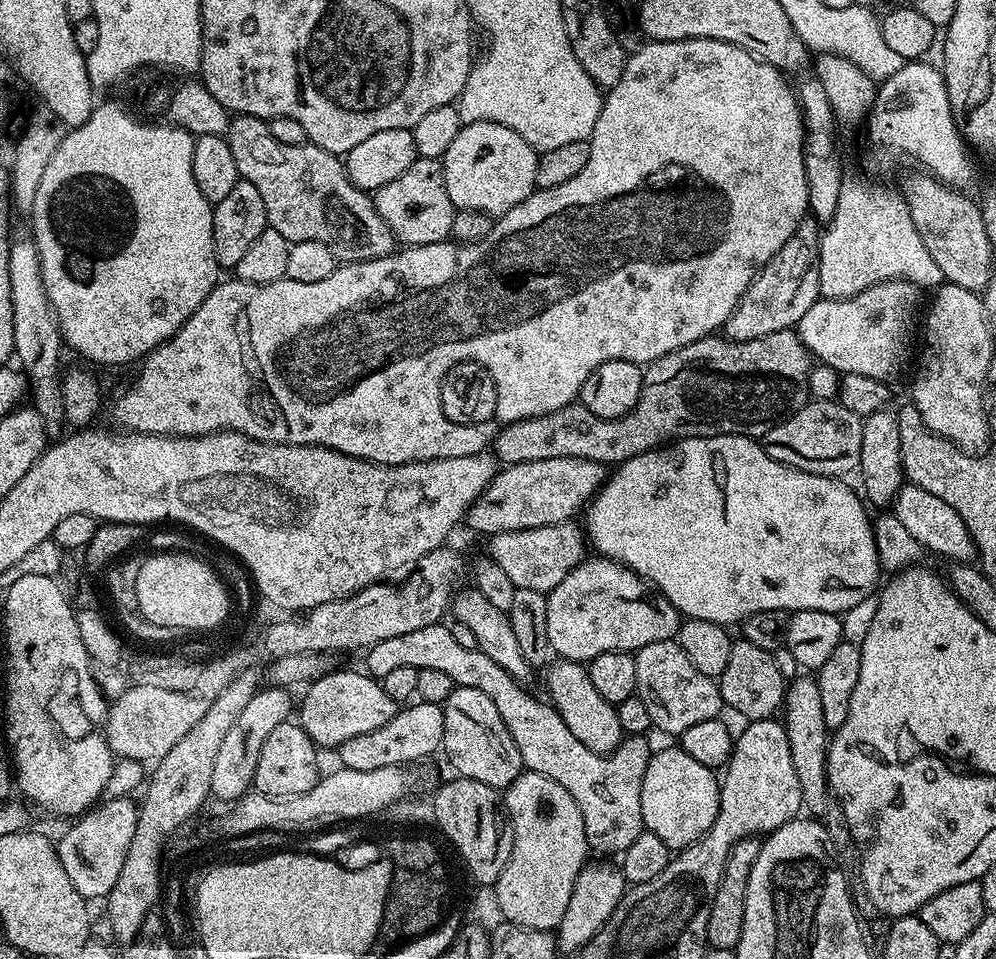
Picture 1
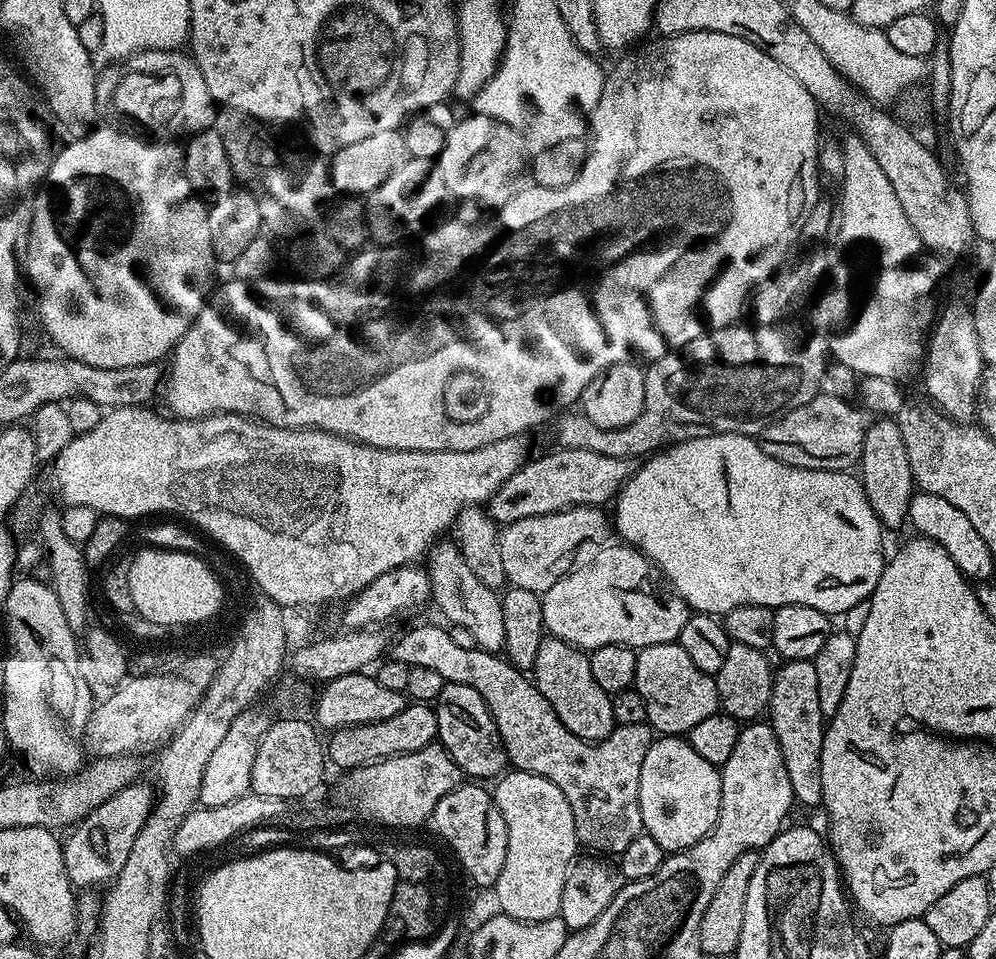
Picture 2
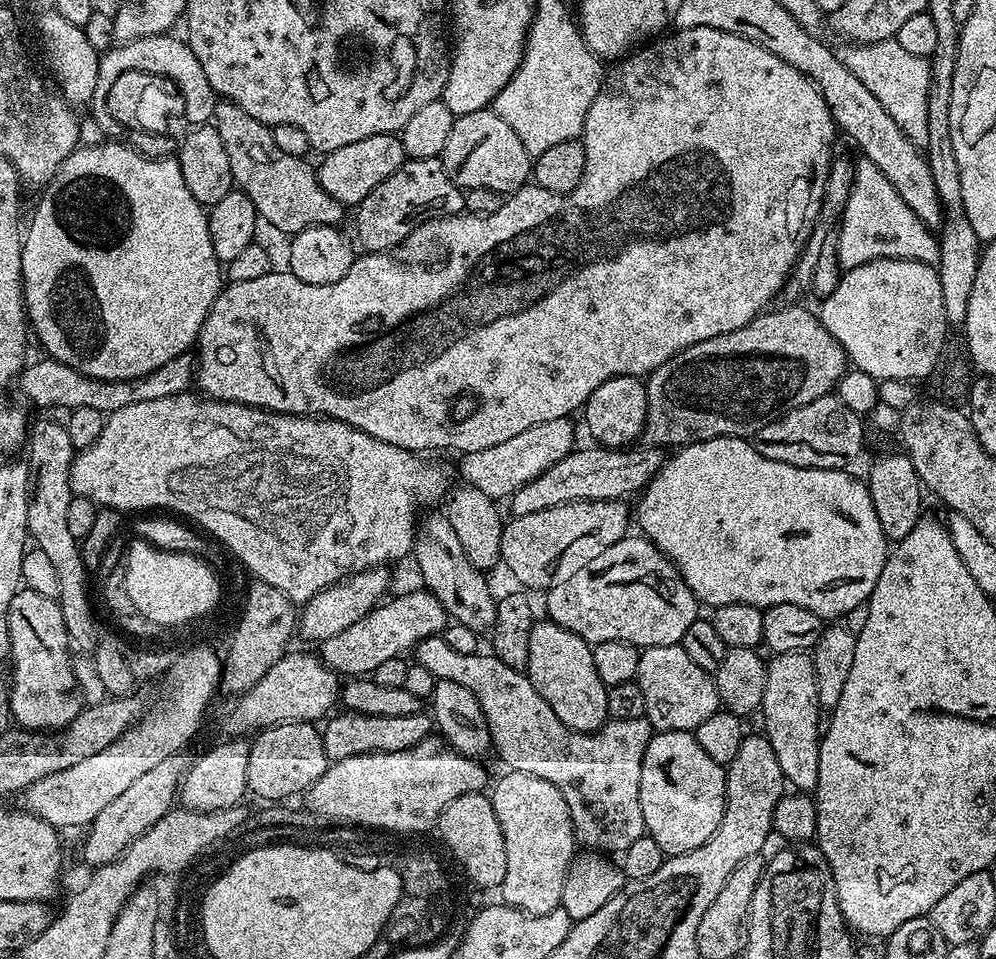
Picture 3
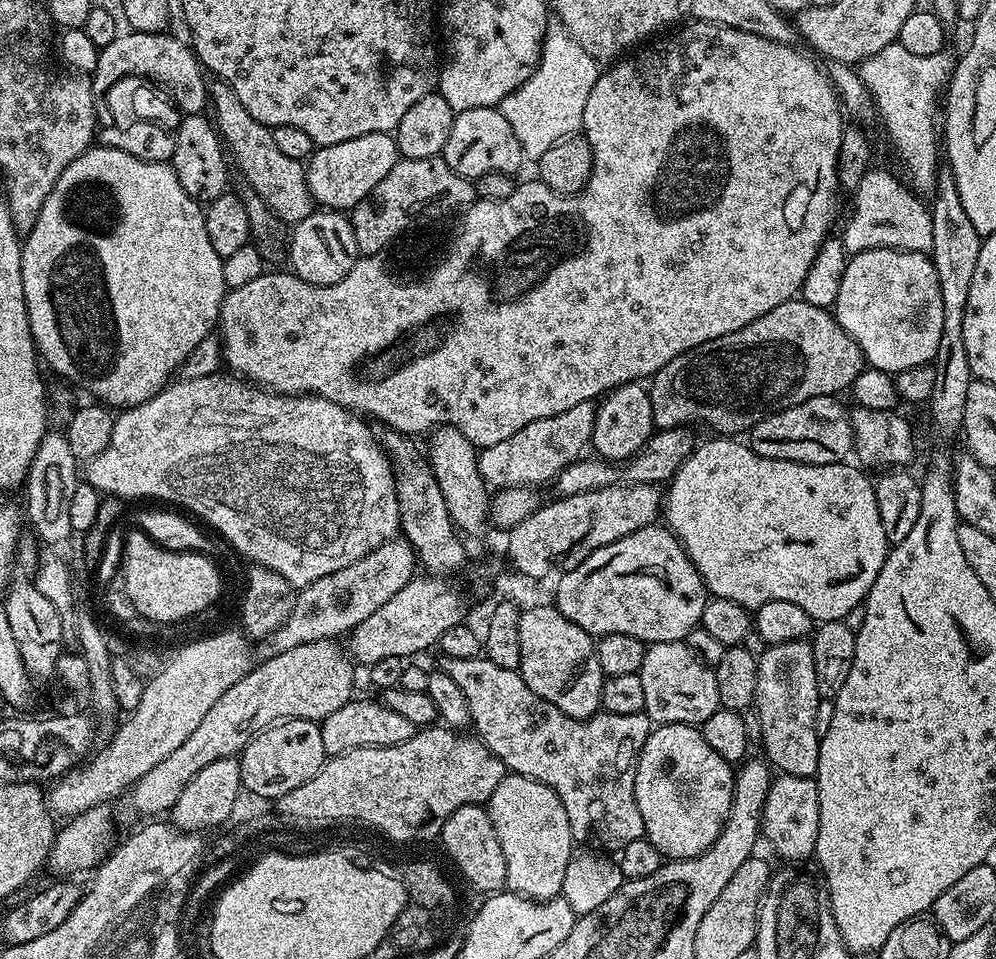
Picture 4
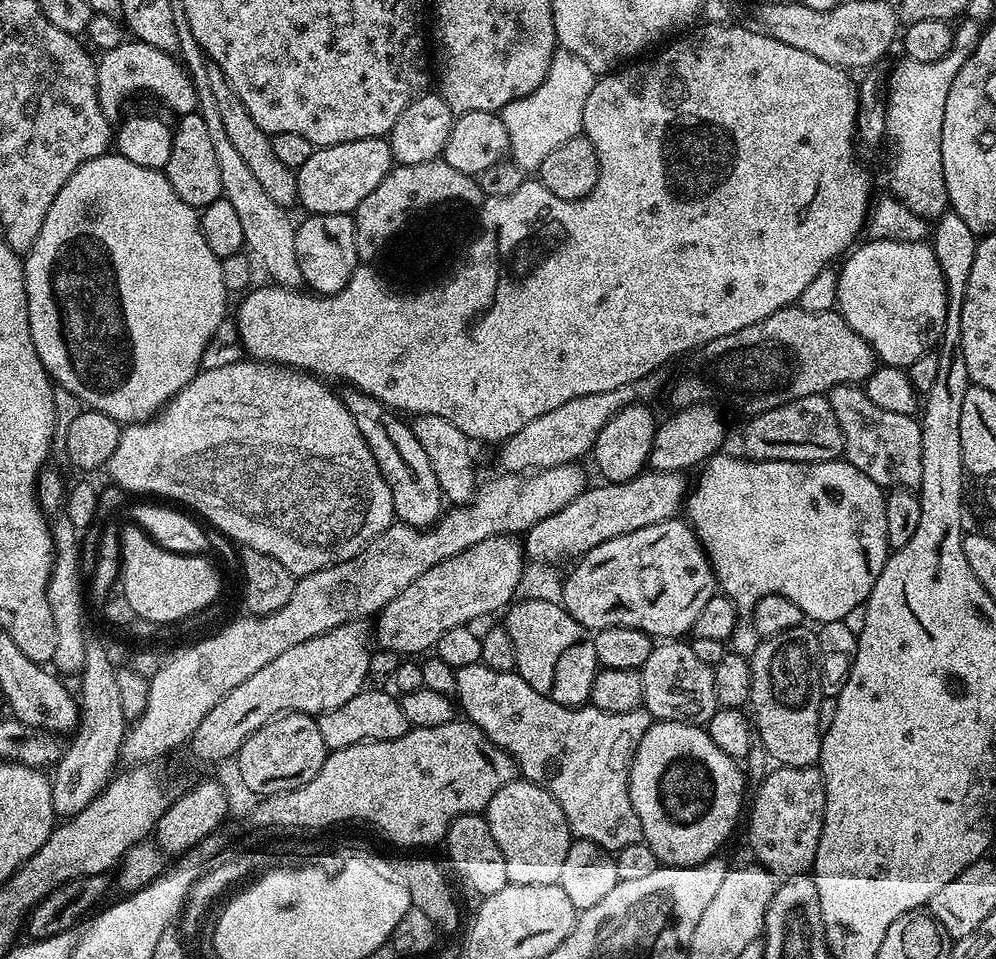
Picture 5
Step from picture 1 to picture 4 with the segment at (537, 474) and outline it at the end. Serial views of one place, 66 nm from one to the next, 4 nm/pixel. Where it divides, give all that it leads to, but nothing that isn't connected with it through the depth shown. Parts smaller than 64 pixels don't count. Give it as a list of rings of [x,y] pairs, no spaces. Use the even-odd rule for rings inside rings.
[[[663,428],[653,431],[652,436],[642,445],[640,451],[623,461],[617,466],[613,461],[601,460],[599,458],[581,458],[575,460],[570,466],[566,466],[559,472],[554,481],[556,487],[555,495],[563,498],[582,494],[588,490],[599,488],[610,488],[615,484],[654,484],[663,485],[672,479],[683,460],[692,453],[694,447],[693,433],[687,428]]]

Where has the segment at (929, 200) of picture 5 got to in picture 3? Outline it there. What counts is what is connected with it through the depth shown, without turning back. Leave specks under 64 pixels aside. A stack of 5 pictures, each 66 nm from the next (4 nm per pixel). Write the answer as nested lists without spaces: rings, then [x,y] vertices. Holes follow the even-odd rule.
[[[896,39],[883,40],[873,44],[852,44],[845,52],[842,59],[846,70],[886,106],[886,114],[898,122],[902,134],[910,138],[917,146],[926,142],[926,94],[930,90],[930,74],[932,65],[925,57],[918,54],[909,54],[898,46]]]

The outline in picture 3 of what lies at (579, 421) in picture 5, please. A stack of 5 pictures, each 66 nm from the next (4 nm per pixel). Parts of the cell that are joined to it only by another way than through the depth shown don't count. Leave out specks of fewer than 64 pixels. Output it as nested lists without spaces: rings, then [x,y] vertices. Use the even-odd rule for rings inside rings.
[[[567,416],[554,418],[554,422],[538,422],[530,426],[530,430],[522,430],[522,434],[515,438],[498,442],[498,446],[490,446],[490,450],[467,453],[460,464],[463,479],[497,502],[503,501],[503,496],[504,499],[510,498],[522,486],[526,486],[526,482],[538,478],[538,474],[550,470],[554,462],[562,462],[566,454],[573,452],[578,441],[572,433],[572,422]]]

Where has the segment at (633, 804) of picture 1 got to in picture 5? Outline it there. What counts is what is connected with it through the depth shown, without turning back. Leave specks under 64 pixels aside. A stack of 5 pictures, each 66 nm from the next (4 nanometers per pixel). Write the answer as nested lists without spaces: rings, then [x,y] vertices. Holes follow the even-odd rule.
[[[482,663],[462,666],[455,669],[455,673],[455,699],[459,711],[477,724],[490,742],[512,756],[523,779],[545,788],[555,798],[558,806],[562,806],[562,814],[566,814],[568,831],[575,839],[594,842],[613,854],[622,850],[622,846],[644,843],[642,822],[638,822],[638,814],[634,814],[634,806],[630,802],[628,770],[632,767],[636,743],[654,722],[647,708],[641,706],[626,714],[614,714],[591,706],[567,708],[538,694],[538,690],[522,679],[519,672],[490,670]]]

